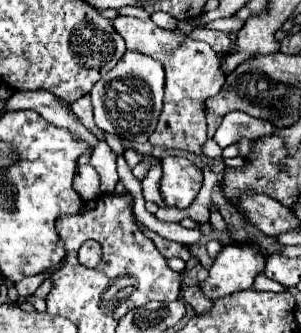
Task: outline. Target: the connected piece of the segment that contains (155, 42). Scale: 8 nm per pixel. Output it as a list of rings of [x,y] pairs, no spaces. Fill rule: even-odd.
[[[118,16],[112,20],[114,30],[124,38],[128,50],[136,50],[142,54],[148,54],[162,62],[166,70],[166,94],[164,94],[164,108],[158,118],[158,126],[148,138],[152,146],[162,146],[162,148],[178,148],[178,150],[188,150],[194,152],[202,158],[204,164],[208,160],[200,152],[202,144],[206,142],[206,112],[204,112],[204,102],[206,98],[214,96],[220,92],[224,84],[224,72],[222,72],[222,58],[218,52],[210,48],[206,42],[192,40],[180,32],[174,30],[164,30],[158,28],[152,20],[138,20],[138,18],[128,18],[128,16]]]

